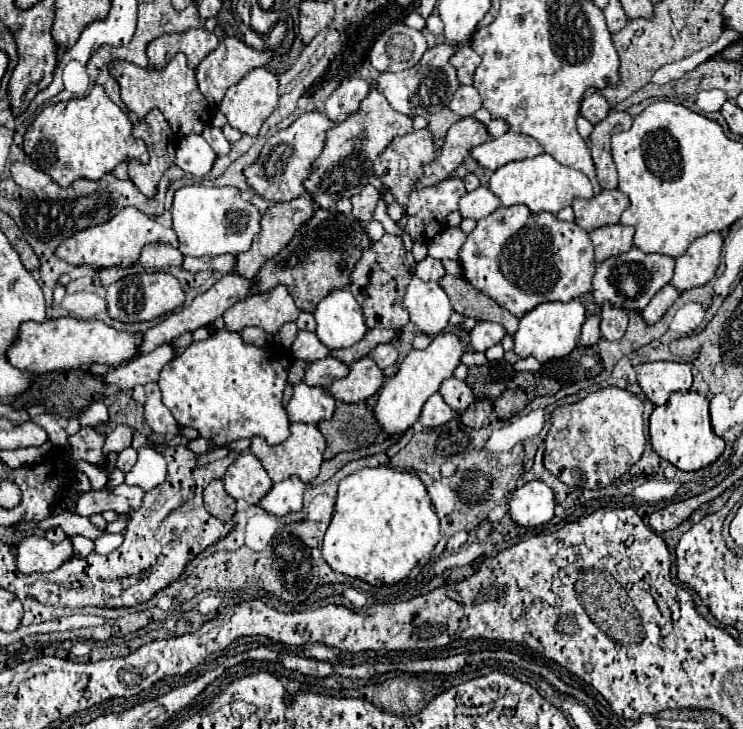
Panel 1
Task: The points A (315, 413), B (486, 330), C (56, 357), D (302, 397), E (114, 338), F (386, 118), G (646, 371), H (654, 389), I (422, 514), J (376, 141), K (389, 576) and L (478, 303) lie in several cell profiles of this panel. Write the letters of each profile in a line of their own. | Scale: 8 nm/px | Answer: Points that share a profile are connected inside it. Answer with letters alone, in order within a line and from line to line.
A D
B
C E
F J
G H
I K
L

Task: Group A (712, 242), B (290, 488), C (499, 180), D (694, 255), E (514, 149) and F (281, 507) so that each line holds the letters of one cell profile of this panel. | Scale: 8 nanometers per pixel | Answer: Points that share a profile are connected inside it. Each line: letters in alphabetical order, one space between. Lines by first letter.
A D
B F
C
E

